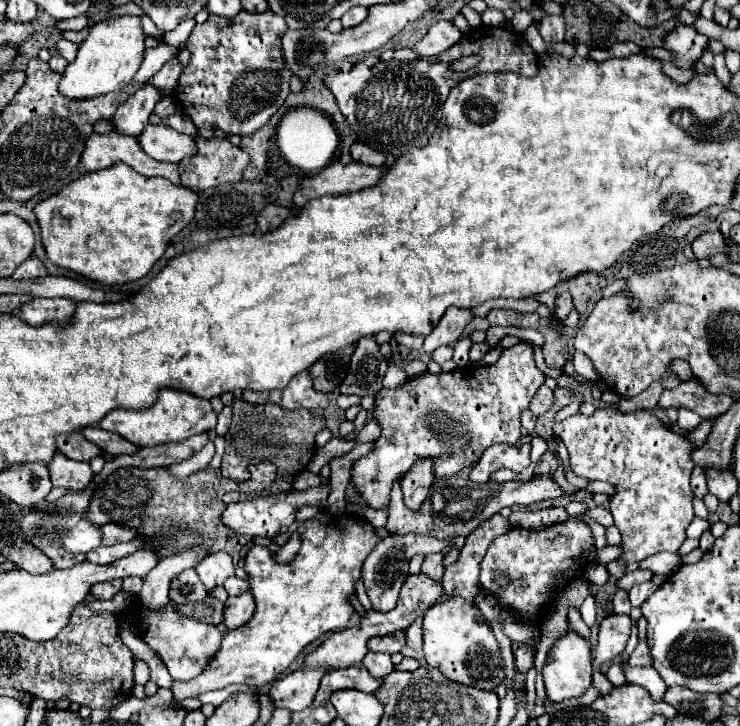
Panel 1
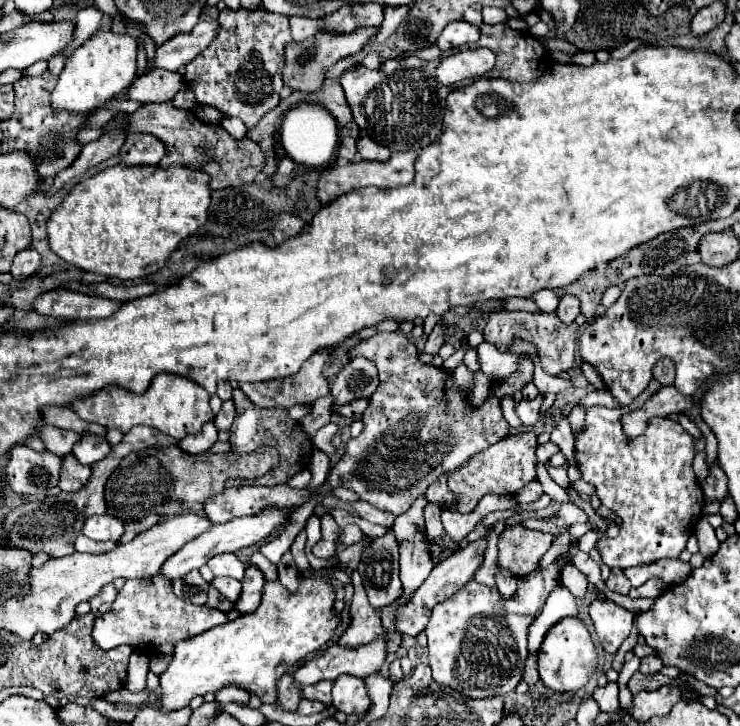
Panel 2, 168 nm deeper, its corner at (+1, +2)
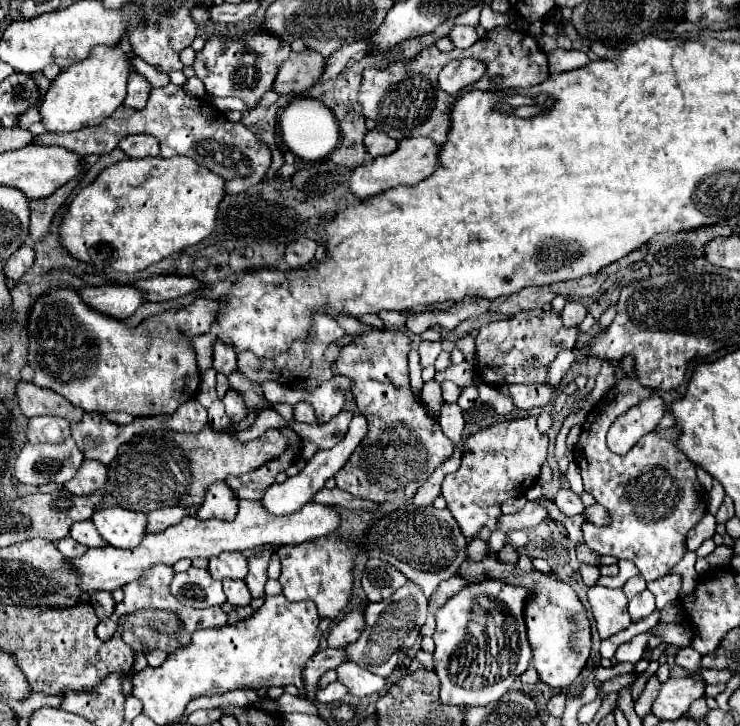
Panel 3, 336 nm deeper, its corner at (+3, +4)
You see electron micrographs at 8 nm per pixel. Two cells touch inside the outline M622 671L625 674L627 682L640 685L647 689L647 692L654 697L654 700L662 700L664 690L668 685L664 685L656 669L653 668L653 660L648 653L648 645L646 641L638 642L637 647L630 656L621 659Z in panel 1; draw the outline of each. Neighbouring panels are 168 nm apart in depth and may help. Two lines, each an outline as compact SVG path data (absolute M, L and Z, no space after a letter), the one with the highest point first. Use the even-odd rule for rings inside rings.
M639 640L633 653L630 656L627 656L626 659L628 660L629 665L634 667L649 667L653 664L652 657L650 653L648 653L647 642L642 640Z
M626 658L621 659L622 671L625 674L627 682L634 683L634 685L640 685L647 689L647 692L654 697L654 700L662 700L664 697L664 690L668 685L664 685L663 679L661 679L656 669L653 666L649 667L634 667L629 665Z

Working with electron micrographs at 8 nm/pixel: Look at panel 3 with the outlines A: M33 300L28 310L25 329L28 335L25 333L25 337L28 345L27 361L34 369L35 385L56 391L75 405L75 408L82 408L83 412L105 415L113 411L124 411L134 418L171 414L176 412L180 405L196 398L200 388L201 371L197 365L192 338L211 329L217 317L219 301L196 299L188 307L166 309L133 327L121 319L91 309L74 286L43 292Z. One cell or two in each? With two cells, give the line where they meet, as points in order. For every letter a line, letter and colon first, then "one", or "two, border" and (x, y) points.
A: one

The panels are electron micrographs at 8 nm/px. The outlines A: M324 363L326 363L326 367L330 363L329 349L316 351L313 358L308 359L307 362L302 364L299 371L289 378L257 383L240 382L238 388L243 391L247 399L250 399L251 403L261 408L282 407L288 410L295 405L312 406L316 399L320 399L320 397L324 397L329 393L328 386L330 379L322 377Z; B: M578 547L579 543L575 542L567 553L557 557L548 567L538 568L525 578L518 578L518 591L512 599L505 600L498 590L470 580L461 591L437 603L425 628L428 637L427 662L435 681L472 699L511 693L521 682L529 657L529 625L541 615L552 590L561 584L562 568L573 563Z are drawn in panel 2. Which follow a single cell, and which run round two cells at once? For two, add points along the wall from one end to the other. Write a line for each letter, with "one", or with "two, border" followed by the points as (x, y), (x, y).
A: one
B: one

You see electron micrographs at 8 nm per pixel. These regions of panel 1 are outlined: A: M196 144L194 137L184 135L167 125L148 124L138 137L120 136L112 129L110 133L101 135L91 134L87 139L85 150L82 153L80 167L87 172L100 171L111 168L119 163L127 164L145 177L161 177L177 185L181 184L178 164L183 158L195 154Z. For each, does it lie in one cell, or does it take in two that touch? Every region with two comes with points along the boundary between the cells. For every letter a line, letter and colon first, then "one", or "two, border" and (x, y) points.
A: two, border (137, 137), (138, 146), (149, 156), (156, 160), (177, 164)

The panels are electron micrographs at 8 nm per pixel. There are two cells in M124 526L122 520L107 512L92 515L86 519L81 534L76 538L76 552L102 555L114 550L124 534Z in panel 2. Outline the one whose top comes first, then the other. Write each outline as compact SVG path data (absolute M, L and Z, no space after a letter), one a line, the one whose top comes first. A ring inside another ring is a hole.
M104 512L86 519L81 529L81 535L93 541L111 541L119 544L119 539L124 534L124 526L122 520Z
M79 535L76 538L75 548L78 553L87 553L92 555L102 555L108 553L116 548L116 543L111 541L101 542L88 539L84 535Z

